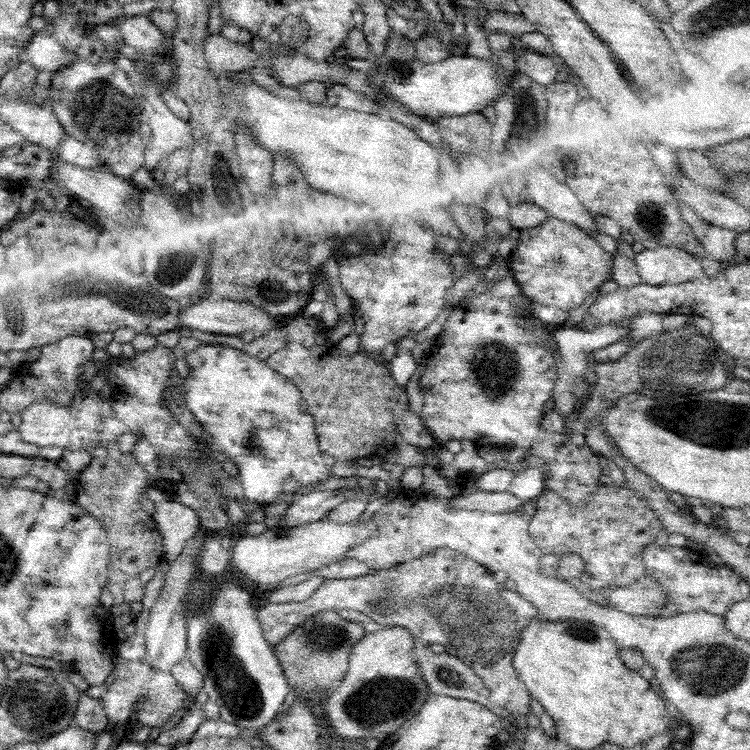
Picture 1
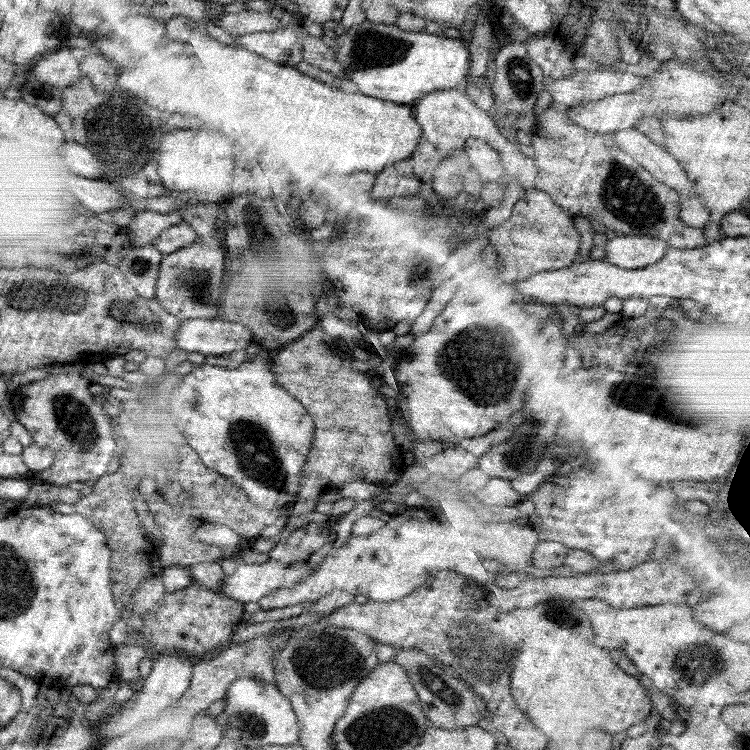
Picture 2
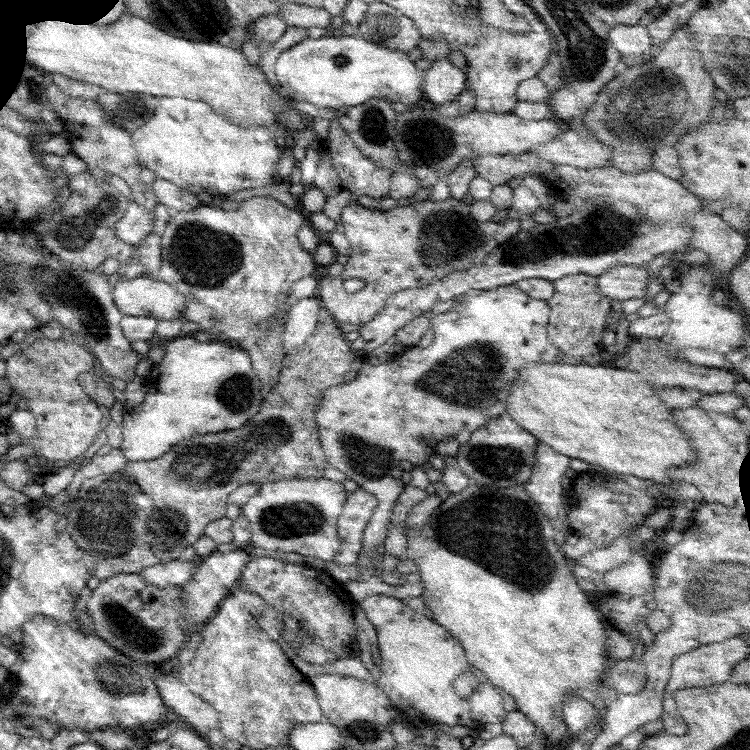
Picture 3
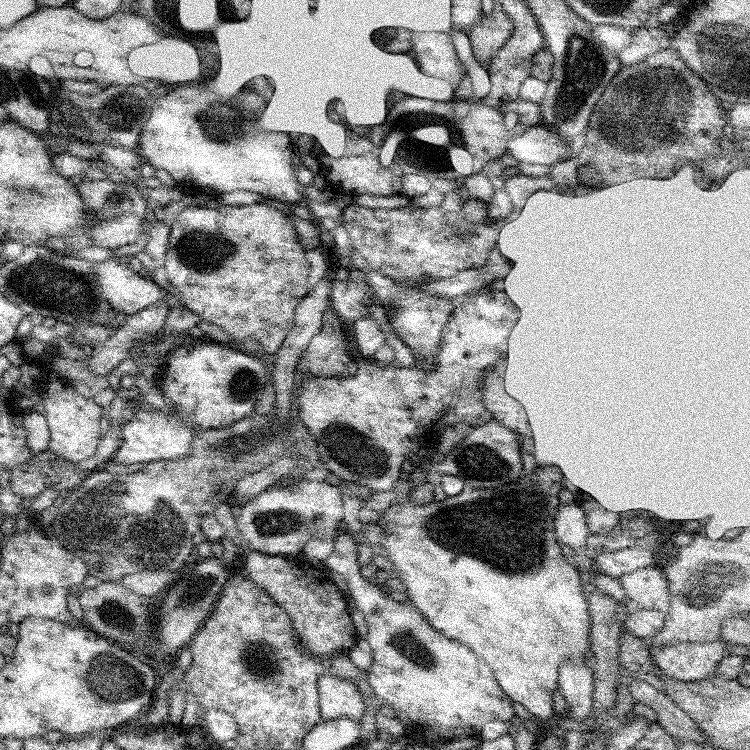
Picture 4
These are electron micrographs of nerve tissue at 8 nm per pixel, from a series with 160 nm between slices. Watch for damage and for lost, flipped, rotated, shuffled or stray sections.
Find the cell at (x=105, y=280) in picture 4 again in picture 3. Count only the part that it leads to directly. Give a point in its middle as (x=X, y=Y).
(x=141, y=297)

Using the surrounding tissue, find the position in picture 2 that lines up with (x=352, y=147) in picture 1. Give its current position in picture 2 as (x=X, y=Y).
(x=345, y=124)

